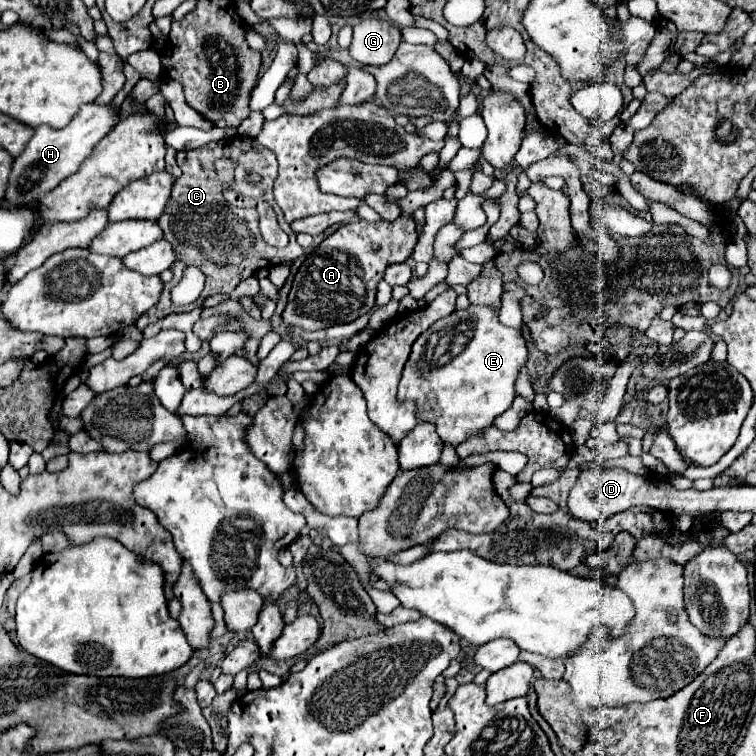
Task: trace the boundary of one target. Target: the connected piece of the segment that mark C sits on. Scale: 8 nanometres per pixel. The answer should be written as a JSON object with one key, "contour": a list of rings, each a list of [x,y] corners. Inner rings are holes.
{"contour":[[[241,136],[241,138],[225,140],[221,144],[207,144],[207,146],[195,148],[195,150],[177,152],[177,164],[183,170],[183,176],[173,186],[173,196],[169,198],[165,212],[157,220],[159,228],[163,230],[163,240],[167,240],[173,246],[173,250],[177,252],[177,260],[173,262],[173,268],[171,268],[173,280],[167,282],[165,288],[161,290],[161,300],[153,308],[149,308],[149,312],[145,312],[145,316],[141,316],[137,320],[135,326],[139,330],[143,330],[147,324],[153,324],[173,312],[191,312],[193,308],[199,308],[203,304],[203,300],[211,294],[233,292],[241,280],[253,276],[259,268],[271,268],[271,266],[281,264],[283,260],[295,260],[303,252],[303,248],[295,242],[295,238],[291,238],[287,248],[273,248],[273,246],[265,244],[259,234],[259,218],[257,218],[255,210],[235,208],[223,200],[223,194],[221,194],[223,182],[219,182],[215,178],[215,168],[213,168],[217,158],[253,158],[251,162],[261,162],[261,176],[265,176],[267,188],[271,190],[271,186],[273,186],[277,158],[271,150],[257,144],[257,140],[253,140],[253,138]],[[189,264],[199,266],[207,274],[205,290],[193,304],[175,306],[169,300],[169,292],[181,280],[183,268]]]}

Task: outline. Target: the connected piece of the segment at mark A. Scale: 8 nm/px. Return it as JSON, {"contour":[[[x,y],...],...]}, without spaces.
{"contour":[[[401,214],[393,222],[349,222],[325,238],[299,266],[289,292],[283,320],[303,330],[323,330],[335,324],[349,324],[367,314],[375,304],[377,284],[389,264],[405,262],[417,244],[415,222]]]}

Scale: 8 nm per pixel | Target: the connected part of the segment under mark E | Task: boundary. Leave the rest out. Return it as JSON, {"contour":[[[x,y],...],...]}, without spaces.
{"contour":[[[469,306],[467,310],[457,310],[457,312],[449,314],[449,316],[443,318],[443,320],[437,320],[427,332],[423,332],[423,334],[417,338],[417,342],[413,344],[413,352],[411,352],[405,368],[403,368],[403,374],[401,374],[397,400],[399,400],[399,402],[407,402],[407,400],[415,402],[415,406],[417,406],[417,412],[415,412],[415,414],[417,414],[417,420],[419,420],[419,422],[435,424],[437,434],[441,436],[443,444],[459,446],[459,444],[465,442],[469,436],[479,436],[479,434],[483,434],[483,430],[489,428],[489,426],[493,426],[495,418],[501,416],[501,414],[511,406],[511,402],[513,402],[513,398],[515,398],[515,388],[513,388],[513,384],[515,384],[515,378],[517,378],[519,368],[521,368],[525,362],[527,362],[527,342],[525,342],[523,334],[521,334],[519,330],[515,330],[515,328],[507,328],[507,326],[499,324],[499,320],[497,320],[497,310],[487,308],[487,306]]]}

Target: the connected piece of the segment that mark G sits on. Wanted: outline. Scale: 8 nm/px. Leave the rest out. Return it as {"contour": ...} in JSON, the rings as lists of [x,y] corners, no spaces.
{"contour":[[[367,18],[353,28],[349,54],[365,66],[383,66],[401,44],[401,30],[385,20]]]}

